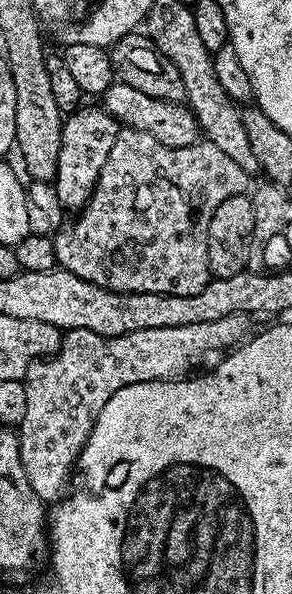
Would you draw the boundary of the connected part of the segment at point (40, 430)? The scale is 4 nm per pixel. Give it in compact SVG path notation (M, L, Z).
M238 312L225 318L217 318L213 322L201 322L180 328L137 330L124 336L99 336L89 330L70 329L64 335L62 345L54 356L36 360L27 368L25 418L17 426L17 435L21 466L25 466L25 478L29 478L33 494L37 494L45 502L55 502L68 491L79 453L83 451L83 446L93 430L95 419L101 414L105 402L109 402L109 398L117 394L117 390L130 384L170 380L190 373L195 370L190 368L197 367L210 352L222 353L224 350L234 349L241 338L252 331L251 320L252 317L248 313Z

